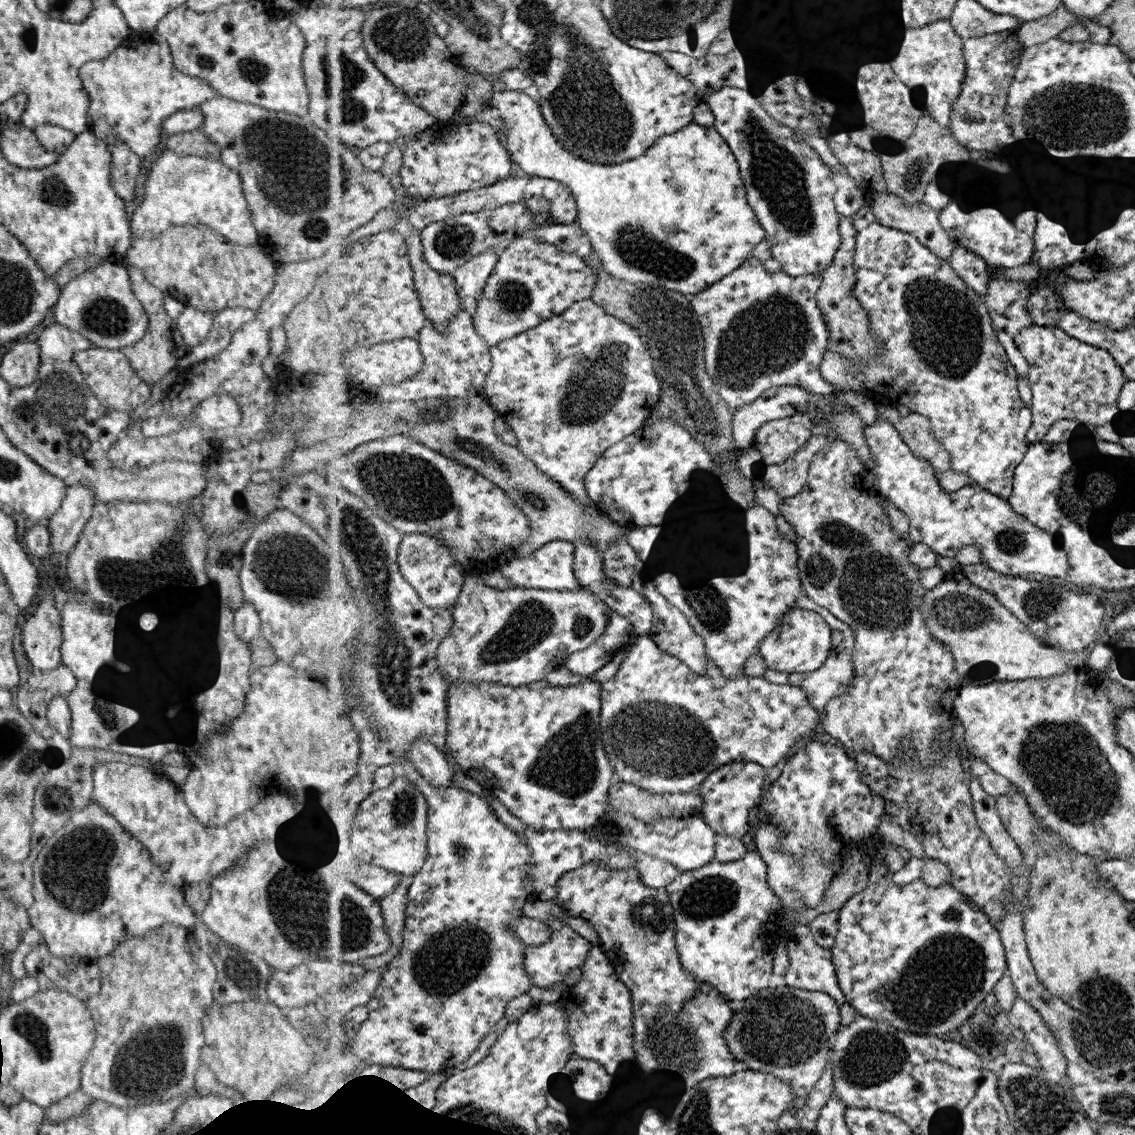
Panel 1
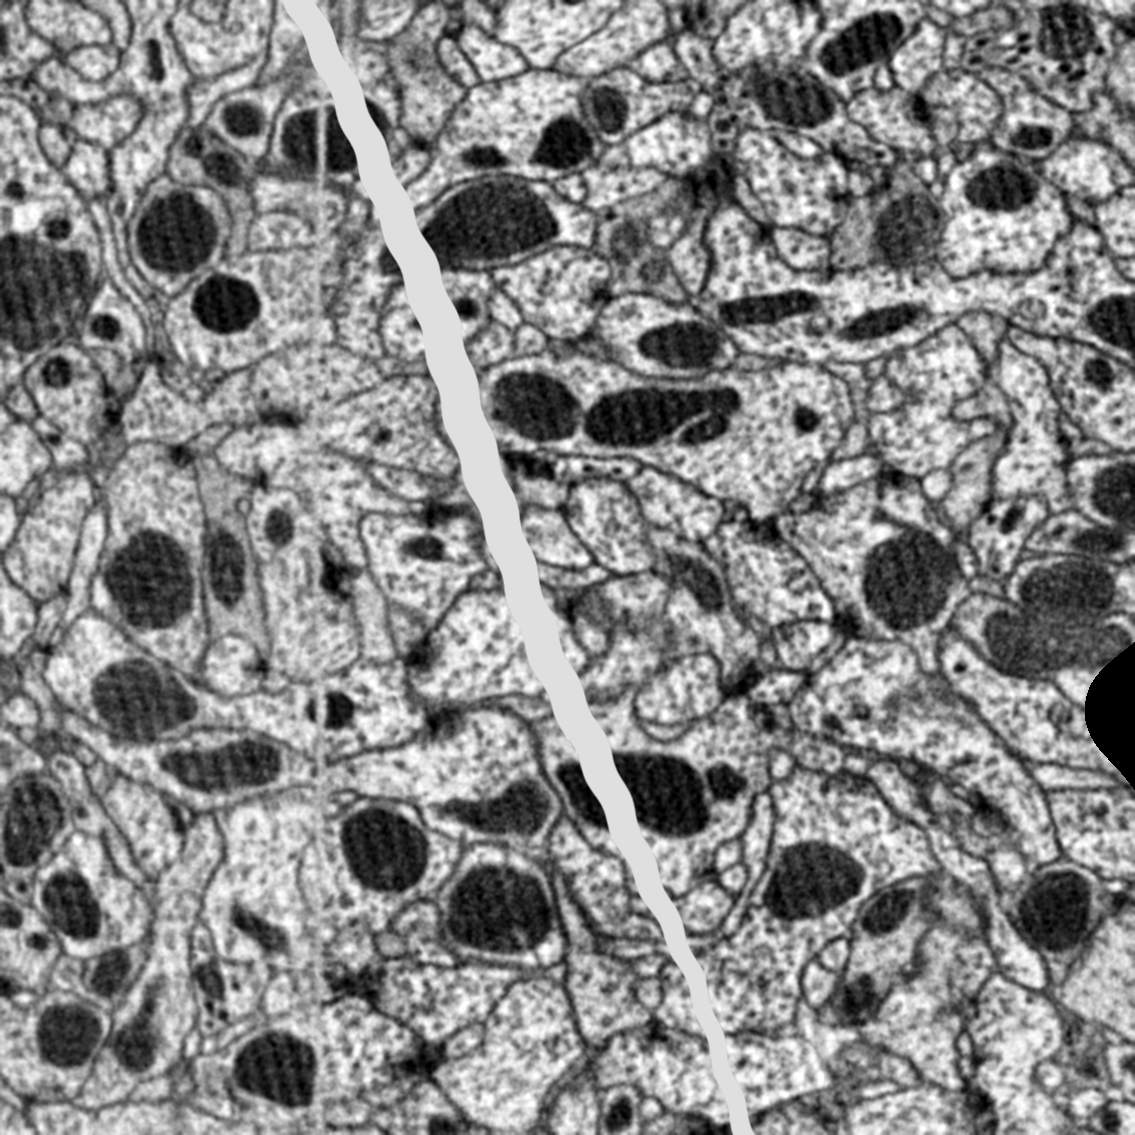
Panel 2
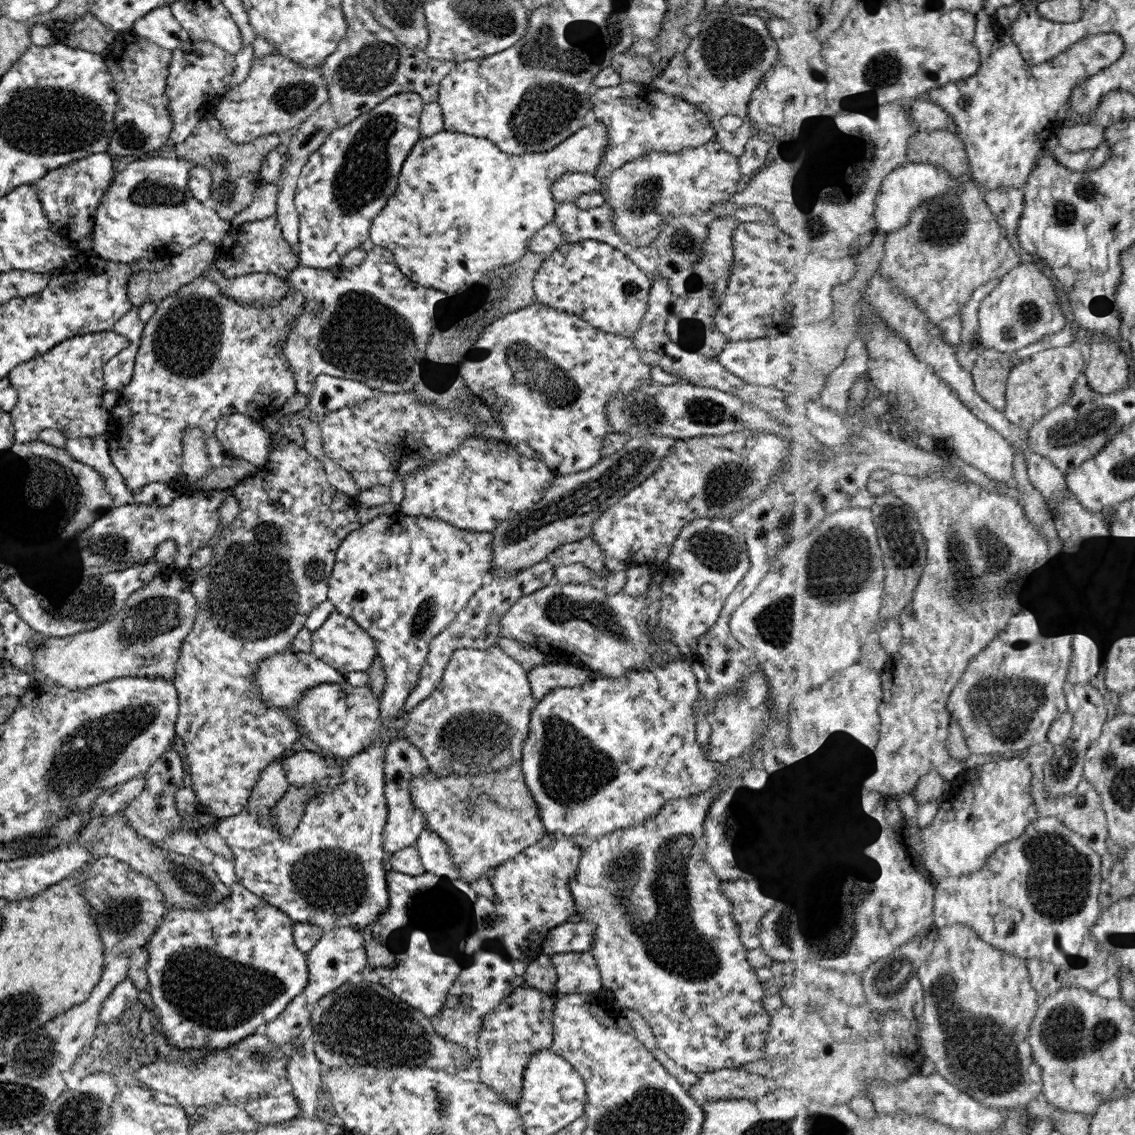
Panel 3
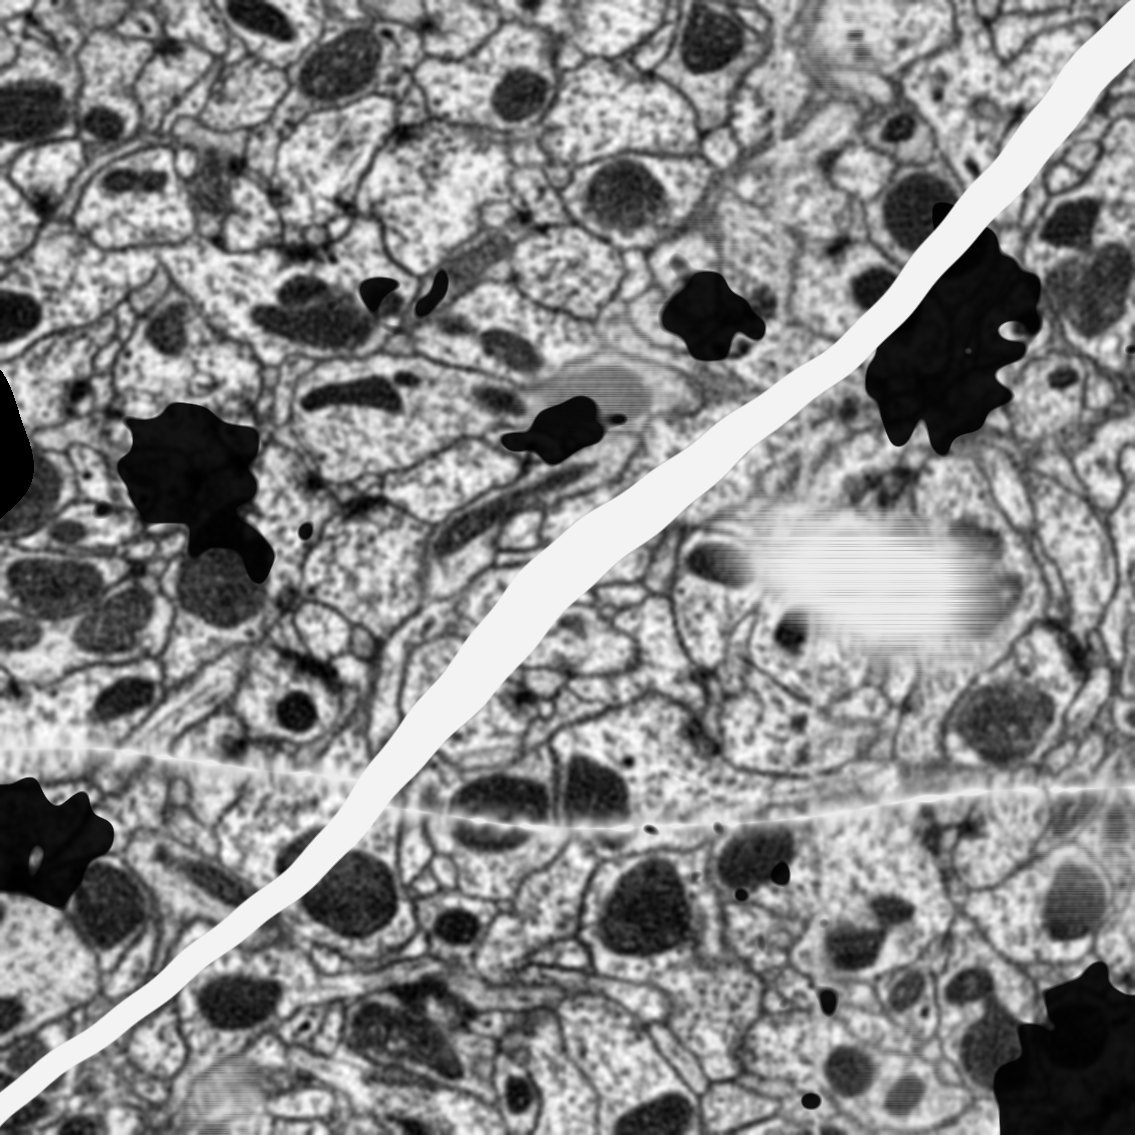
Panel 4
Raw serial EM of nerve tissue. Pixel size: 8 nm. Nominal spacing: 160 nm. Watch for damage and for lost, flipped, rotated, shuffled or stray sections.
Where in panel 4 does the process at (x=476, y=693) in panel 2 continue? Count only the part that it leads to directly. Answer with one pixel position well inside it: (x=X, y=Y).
(x=662, y=666)

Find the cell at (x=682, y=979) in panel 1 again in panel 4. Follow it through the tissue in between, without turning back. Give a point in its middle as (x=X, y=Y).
(x=548, y=905)

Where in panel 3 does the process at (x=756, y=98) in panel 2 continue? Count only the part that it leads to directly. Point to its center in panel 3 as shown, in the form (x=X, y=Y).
(x=370, y=65)

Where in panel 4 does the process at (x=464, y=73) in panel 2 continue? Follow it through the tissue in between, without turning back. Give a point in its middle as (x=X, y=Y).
(x=646, y=55)

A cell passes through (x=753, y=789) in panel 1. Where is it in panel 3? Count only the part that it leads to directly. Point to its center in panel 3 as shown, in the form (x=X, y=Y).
(x=404, y=821)

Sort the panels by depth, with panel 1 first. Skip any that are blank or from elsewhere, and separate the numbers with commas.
1, 3, 4, 2

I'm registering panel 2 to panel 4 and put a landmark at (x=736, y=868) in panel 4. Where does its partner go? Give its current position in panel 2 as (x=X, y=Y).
(x=406, y=857)

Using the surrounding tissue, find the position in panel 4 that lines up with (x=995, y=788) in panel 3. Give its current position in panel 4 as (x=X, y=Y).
(x=1018, y=802)

